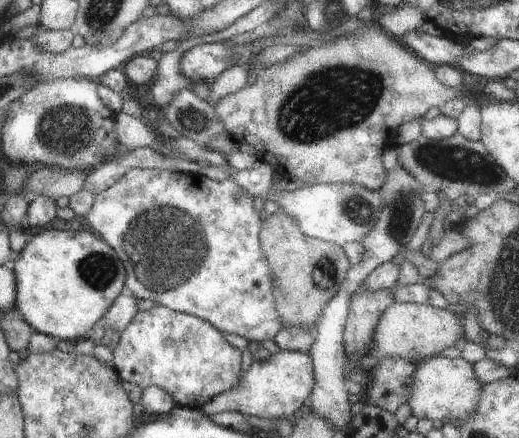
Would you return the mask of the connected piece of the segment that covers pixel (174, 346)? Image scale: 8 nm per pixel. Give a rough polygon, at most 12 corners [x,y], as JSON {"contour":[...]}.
{"contour":[[137,311],[111,365],[200,409],[232,389],[241,350],[202,318]]}

